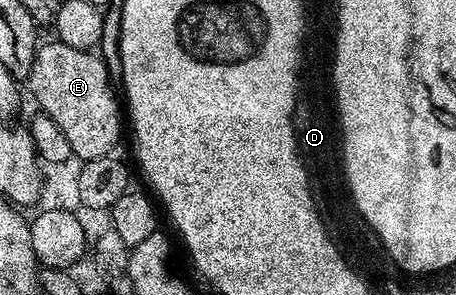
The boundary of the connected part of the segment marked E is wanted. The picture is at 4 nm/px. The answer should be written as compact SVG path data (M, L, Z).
M56 41L42 42L31 65L27 86L33 90L40 110L71 141L71 149L78 160L98 159L110 154L121 135L121 115L117 112L117 99L109 84L109 71L92 51L71 49Z

